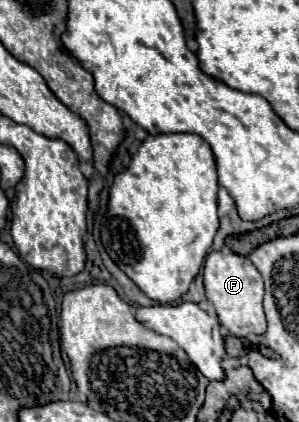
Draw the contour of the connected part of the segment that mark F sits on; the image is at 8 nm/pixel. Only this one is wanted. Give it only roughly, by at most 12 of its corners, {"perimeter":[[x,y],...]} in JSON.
{"perimeter":[[210,252],[206,298],[232,336],[266,332],[264,282],[234,252]]}

